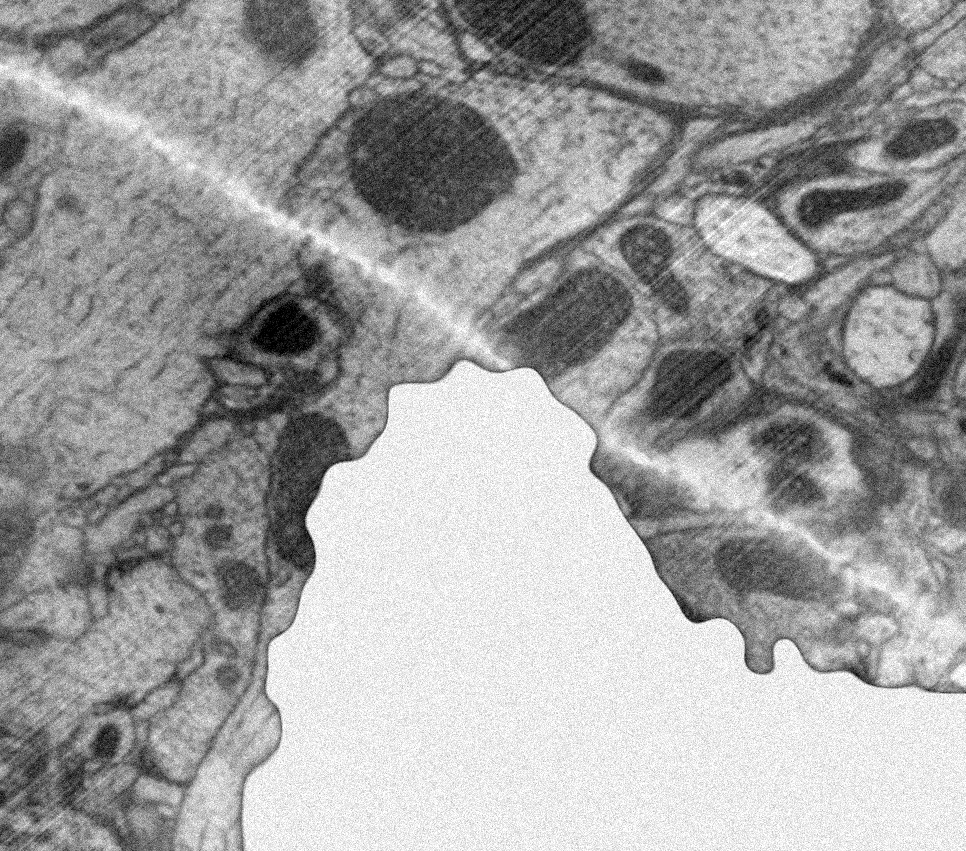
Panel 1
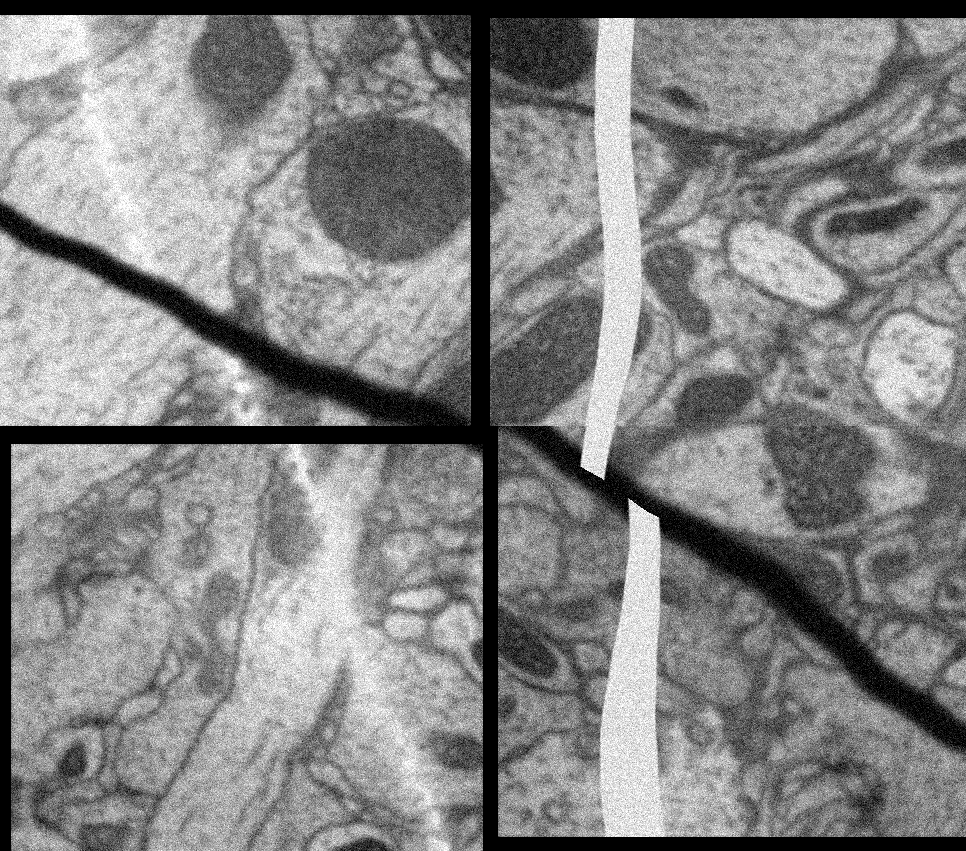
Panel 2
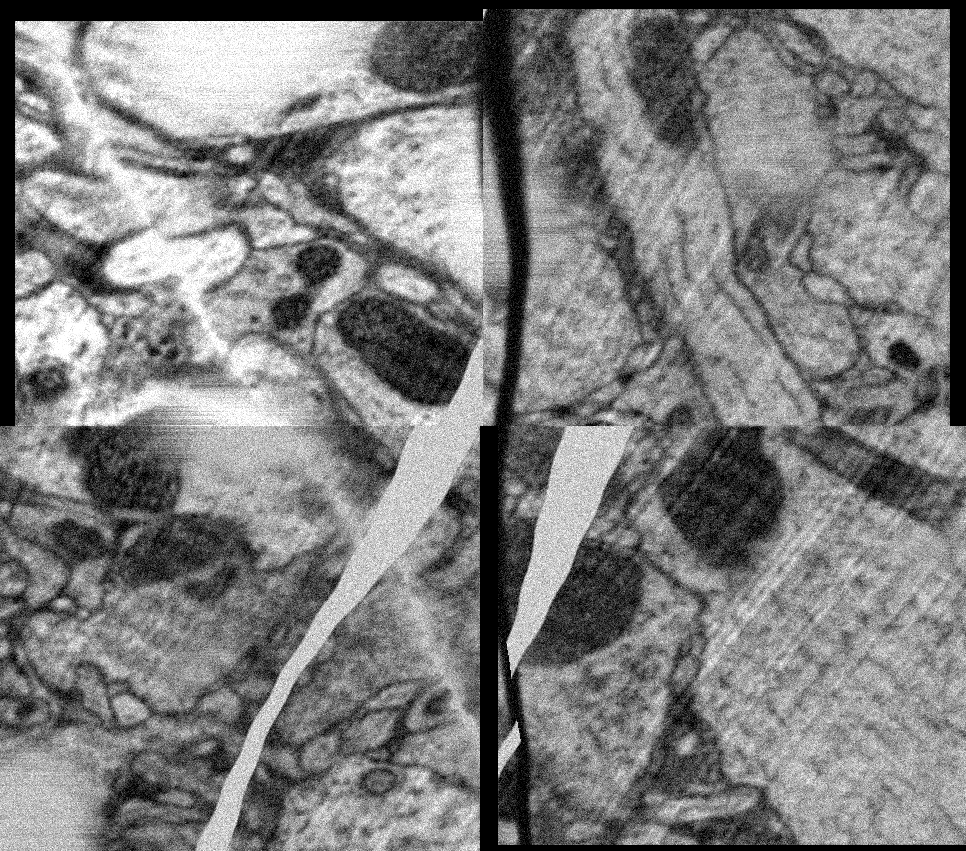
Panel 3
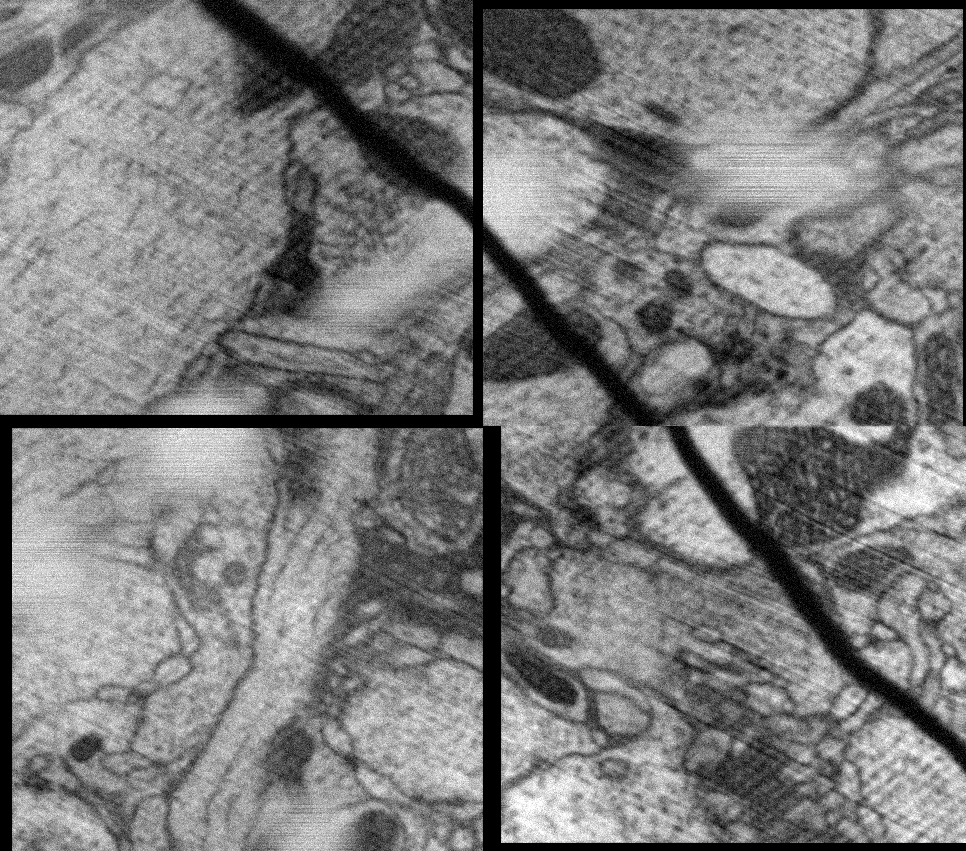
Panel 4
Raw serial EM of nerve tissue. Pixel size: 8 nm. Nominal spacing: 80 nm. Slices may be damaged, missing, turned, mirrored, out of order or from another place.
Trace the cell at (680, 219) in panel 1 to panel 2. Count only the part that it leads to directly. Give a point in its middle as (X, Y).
(707, 232)

